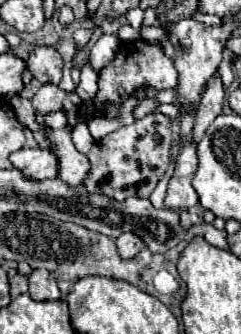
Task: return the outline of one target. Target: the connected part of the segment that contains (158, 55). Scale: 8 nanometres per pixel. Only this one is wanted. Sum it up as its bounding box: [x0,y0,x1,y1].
[81,40,177,118]

